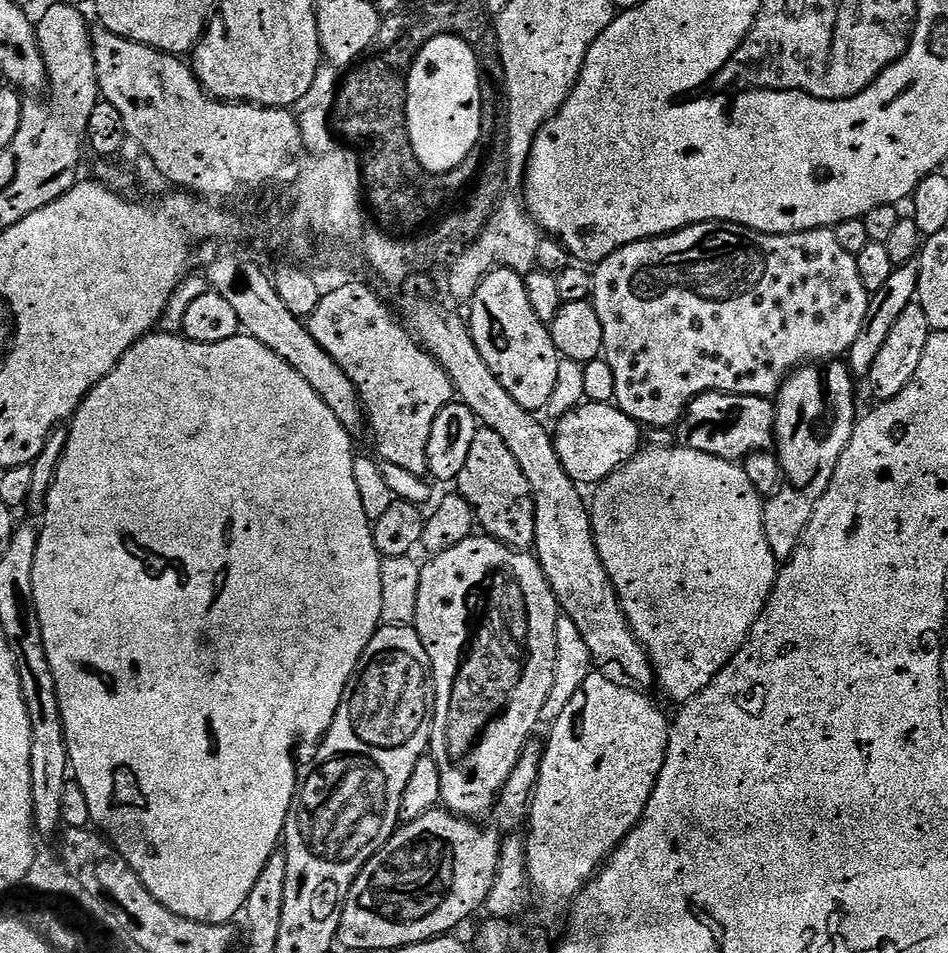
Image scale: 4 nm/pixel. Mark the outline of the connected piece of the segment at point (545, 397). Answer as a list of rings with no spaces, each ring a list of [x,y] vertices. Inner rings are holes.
[[[509,268],[494,269],[478,286],[470,308],[474,346],[478,346],[478,354],[486,358],[486,366],[490,366],[494,378],[506,386],[506,394],[527,412],[547,409],[562,357],[554,346],[549,325],[544,324],[530,306],[524,276]]]

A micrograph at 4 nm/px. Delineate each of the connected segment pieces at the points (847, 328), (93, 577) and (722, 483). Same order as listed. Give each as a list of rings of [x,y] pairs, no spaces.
[[[707,220],[704,224],[691,224],[690,227],[684,228],[680,232],[672,232],[668,236],[656,236],[652,240],[639,240],[630,246],[626,246],[622,250],[618,250],[614,254],[610,254],[610,258],[606,258],[601,264],[595,265],[592,272],[592,304],[598,310],[598,319],[602,322],[602,338],[604,339],[604,350],[602,359],[610,366],[610,370],[614,370],[614,403],[616,407],[621,408],[627,416],[634,418],[636,423],[648,428],[672,428],[675,429],[679,425],[680,419],[684,417],[684,411],[690,406],[690,402],[696,396],[701,396],[707,392],[729,392],[730,394],[742,394],[743,396],[766,396],[775,397],[779,392],[784,381],[796,371],[797,368],[807,365],[809,362],[820,362],[816,360],[824,360],[823,362],[832,362],[837,358],[843,357],[850,350],[850,346],[854,346],[854,338],[858,338],[858,330],[862,330],[862,322],[866,322],[866,310],[870,293],[866,290],[866,286],[862,286],[862,278],[858,275],[858,262],[855,256],[846,254],[846,250],[842,250],[842,245],[838,242],[835,231],[832,228],[815,228],[809,232],[795,232],[794,234],[786,234],[785,236],[771,236],[765,232],[755,232],[741,224],[722,224],[719,220]]]
[[[156,330],[156,331],[153,331],[153,332],[152,332],[152,333],[151,333],[151,334],[149,334],[149,335],[147,335],[147,336],[144,336],[144,337],[142,337],[142,338],[141,338],[141,339],[140,339],[140,340],[139,340],[139,342],[137,342],[137,343],[136,343],[136,345],[135,345],[135,346],[133,346],[133,348],[132,348],[132,349],[130,349],[130,351],[129,351],[129,352],[127,352],[127,354],[125,354],[125,356],[124,356],[124,357],[123,357],[123,358],[122,358],[122,359],[120,359],[120,361],[119,361],[119,362],[118,362],[118,366],[117,366],[117,367],[116,367],[116,368],[115,368],[115,369],[114,369],[114,370],[113,370],[113,371],[112,371],[112,372],[111,372],[111,373],[110,373],[110,374],[106,374],[106,375],[105,375],[105,376],[104,376],[104,377],[103,377],[103,378],[102,378],[102,379],[101,379],[101,380],[99,380],[99,381],[98,381],[98,382],[97,382],[97,383],[96,383],[96,384],[95,384],[95,385],[94,385],[94,386],[93,386],[93,388],[92,388],[92,393],[91,393],[91,394],[90,394],[90,395],[89,395],[89,396],[87,396],[87,398],[85,398],[85,399],[84,399],[84,400],[83,400],[83,401],[82,401],[82,403],[81,403],[81,404],[80,404],[80,410],[79,410],[79,413],[78,413],[78,418],[76,418],[76,419],[73,419],[73,420],[72,420],[72,421],[71,421],[71,424],[70,424],[70,429],[71,429],[71,443],[69,443],[69,444],[68,444],[68,445],[67,445],[67,446],[66,446],[66,450],[65,450],[65,451],[64,451],[64,453],[63,453],[63,454],[62,454],[62,458],[61,458],[61,459],[60,459],[60,465],[59,465],[59,466],[58,466],[58,470],[57,470],[57,471],[56,471],[56,479],[55,479],[55,481],[54,481],[54,482],[53,482],[53,484],[51,484],[51,486],[49,486],[49,488],[48,488],[48,494],[47,494],[47,497],[46,497],[46,499],[45,499],[45,500],[44,500],[44,501],[43,501],[43,504],[44,504],[44,503],[45,503],[45,504],[44,504],[44,528],[43,528],[43,524],[42,524],[42,527],[41,527],[41,528],[40,528],[40,529],[39,529],[39,533],[40,533],[40,541],[39,541],[39,542],[38,542],[38,550],[37,550],[37,551],[36,551],[36,557],[35,557],[35,558],[34,558],[34,602],[35,602],[35,603],[36,603],[36,605],[37,605],[37,606],[38,606],[38,618],[39,618],[39,619],[40,619],[40,621],[41,621],[41,622],[42,622],[42,638],[43,638],[43,639],[44,639],[44,649],[45,649],[45,650],[46,650],[46,658],[47,658],[47,659],[48,659],[48,661],[49,661],[49,662],[50,662],[50,670],[51,670],[51,671],[52,671],[52,673],[53,673],[53,674],[54,674],[54,682],[55,682],[55,683],[56,683],[56,689],[57,689],[57,690],[58,690],[58,702],[59,702],[59,703],[60,703],[60,713],[61,713],[61,714],[62,714],[62,722],[63,722],[63,723],[64,723],[64,733],[65,733],[65,734],[66,734],[66,746],[67,746],[67,747],[68,747],[68,762],[69,762],[69,765],[70,765],[70,772],[71,772],[71,775],[72,775],[72,776],[73,776],[73,777],[74,777],[74,780],[75,780],[75,783],[78,783],[78,784],[80,784],[80,785],[81,785],[81,786],[82,786],[82,794],[86,794],[86,806],[90,806],[90,814],[91,814],[91,815],[92,815],[92,824],[93,824],[93,825],[95,825],[95,827],[96,827],[96,828],[97,828],[97,829],[99,829],[99,831],[100,831],[100,832],[101,832],[101,833],[103,833],[103,835],[104,835],[104,836],[105,836],[105,837],[107,837],[107,839],[108,839],[108,840],[109,840],[109,841],[111,841],[111,843],[113,843],[113,844],[115,844],[115,845],[116,845],[116,848],[117,848],[117,849],[118,849],[118,850],[119,850],[119,851],[120,851],[120,852],[121,852],[121,853],[122,853],[122,854],[123,854],[123,855],[124,855],[124,857],[125,857],[125,858],[126,858],[126,862],[127,862],[127,863],[128,863],[128,865],[129,865],[129,866],[131,866],[131,868],[133,868],[133,870],[134,870],[134,871],[136,871],[136,873],[137,873],[137,874],[138,874],[138,878],[139,878],[139,879],[140,879],[140,881],[141,881],[141,882],[142,882],[142,883],[144,883],[144,885],[145,885],[145,886],[146,886],[146,890],[150,890],[150,894],[154,894],[154,898],[155,898],[155,899],[156,899],[156,900],[157,900],[157,901],[158,901],[158,902],[162,902],[162,906],[166,906],[166,907],[167,907],[167,908],[169,908],[169,909],[170,909],[170,911],[171,911],[171,912],[173,912],[173,913],[174,913],[174,914],[178,914],[178,915],[179,915],[179,916],[181,916],[181,917],[182,917],[182,918],[190,918],[190,919],[191,919],[191,920],[197,920],[197,921],[198,921],[198,922],[206,922],[206,923],[207,923],[207,924],[226,924],[226,923],[229,923],[229,922],[232,922],[232,921],[235,921],[235,919],[234,919],[234,918],[235,918],[235,916],[236,916],[236,915],[237,915],[237,916],[238,916],[238,917],[239,917],[239,916],[240,916],[240,915],[241,915],[241,913],[243,913],[243,910],[244,910],[244,904],[245,904],[245,903],[246,903],[246,901],[247,901],[247,900],[248,900],[248,895],[249,895],[249,894],[250,894],[250,890],[254,890],[254,882],[258,882],[258,874],[262,874],[262,866],[266,866],[266,862],[267,862],[267,861],[268,861],[268,860],[269,860],[269,858],[271,858],[271,857],[272,857],[272,855],[274,855],[274,853],[276,853],[276,852],[277,852],[277,850],[278,850],[278,845],[279,845],[279,844],[280,844],[280,843],[281,843],[281,840],[282,840],[282,837],[283,837],[283,834],[284,834],[284,823],[285,823],[285,822],[286,822],[286,818],[287,818],[287,817],[288,817],[288,811],[289,811],[289,810],[290,810],[290,806],[291,806],[291,805],[292,805],[292,799],[294,799],[294,798],[295,798],[295,796],[296,796],[296,793],[297,793],[297,791],[298,791],[298,776],[297,776],[297,780],[296,780],[296,760],[295,760],[295,758],[294,758],[294,757],[292,757],[292,751],[294,751],[294,750],[295,750],[295,748],[296,748],[296,739],[298,739],[298,738],[299,738],[299,736],[317,736],[317,738],[320,738],[320,737],[323,737],[323,736],[324,736],[324,735],[325,735],[325,733],[327,733],[327,731],[328,731],[328,727],[329,727],[329,726],[331,726],[331,725],[332,725],[332,723],[333,723],[333,722],[334,722],[334,718],[335,718],[335,717],[336,717],[336,715],[337,715],[337,714],[338,714],[338,706],[339,706],[339,705],[340,705],[340,704],[341,704],[341,703],[342,703],[342,701],[343,701],[343,700],[344,700],[344,692],[345,692],[345,690],[347,690],[347,688],[348,688],[348,684],[349,684],[349,683],[350,683],[350,681],[351,681],[351,680],[352,680],[352,676],[353,676],[353,674],[355,674],[355,673],[356,673],[356,667],[357,667],[357,666],[358,666],[358,662],[359,662],[359,661],[360,661],[360,659],[361,659],[361,658],[362,658],[362,654],[363,654],[363,653],[364,653],[364,651],[365,651],[365,650],[366,650],[366,646],[367,646],[367,645],[368,645],[368,643],[369,643],[369,642],[370,642],[370,638],[374,638],[374,634],[375,634],[375,633],[376,633],[376,630],[377,630],[377,628],[379,628],[379,627],[381,627],[381,624],[382,624],[382,621],[381,621],[381,614],[382,614],[382,606],[383,606],[383,602],[382,602],[382,574],[381,574],[381,573],[380,573],[380,565],[381,565],[381,561],[382,561],[382,557],[381,557],[381,555],[380,555],[380,552],[379,552],[379,550],[377,550],[377,549],[376,549],[376,543],[375,543],[375,542],[374,542],[374,538],[373,538],[373,537],[372,537],[372,525],[373,525],[373,521],[371,521],[371,520],[368,520],[368,519],[367,519],[367,518],[366,518],[366,510],[362,510],[362,498],[361,498],[361,497],[360,497],[360,496],[359,496],[359,494],[358,494],[358,485],[357,485],[357,484],[356,484],[356,483],[354,483],[354,462],[355,462],[355,461],[356,461],[356,456],[355,456],[355,455],[354,455],[354,451],[353,451],[353,452],[352,452],[352,440],[354,440],[354,436],[353,436],[353,433],[350,433],[350,432],[348,432],[348,431],[347,431],[347,430],[345,430],[345,429],[344,429],[344,427],[343,427],[343,426],[342,426],[342,422],[338,422],[338,418],[334,418],[334,410],[330,410],[330,406],[326,406],[326,402],[325,402],[325,401],[324,401],[324,399],[322,399],[322,397],[320,397],[320,396],[319,396],[319,395],[318,395],[318,394],[314,394],[314,390],[310,390],[310,382],[306,382],[306,378],[302,378],[302,377],[301,377],[301,376],[299,376],[299,375],[298,375],[298,373],[297,373],[297,372],[295,372],[295,370],[293,370],[293,368],[291,368],[291,366],[290,366],[290,365],[289,365],[289,364],[287,364],[287,363],[286,363],[286,362],[282,362],[282,358],[278,358],[278,354],[274,354],[274,353],[273,353],[273,352],[271,352],[271,351],[270,351],[270,350],[266,350],[266,346],[262,346],[262,342],[258,342],[258,341],[257,341],[257,340],[255,340],[255,339],[254,339],[254,338],[253,338],[253,337],[252,337],[252,336],[250,336],[250,335],[247,335],[247,334],[241,334],[241,335],[238,335],[238,336],[235,336],[235,337],[234,337],[234,338],[230,338],[230,339],[229,339],[229,340],[227,340],[227,341],[226,341],[226,342],[214,342],[214,343],[213,343],[213,344],[199,344],[199,343],[198,343],[198,342],[194,342],[194,341],[193,341],[193,340],[186,340],[186,339],[184,339],[184,337],[183,337],[183,335],[180,335],[180,334],[176,334],[176,336],[171,336],[171,334],[170,334],[170,333],[168,333],[168,332],[160,332],[160,331],[161,331],[161,330]]]
[[[675,446],[676,448],[648,448],[636,453],[634,459],[626,462],[617,472],[612,472],[604,479],[595,489],[596,497],[591,497],[590,511],[592,514],[592,529],[594,530],[594,538],[598,546],[598,554],[602,558],[602,562],[606,566],[606,574],[610,578],[610,582],[614,586],[614,590],[620,599],[622,610],[626,614],[626,618],[630,622],[630,626],[636,632],[636,636],[640,639],[640,645],[648,651],[648,658],[652,662],[652,670],[654,673],[655,683],[664,687],[664,692],[672,700],[677,700],[677,705],[683,706],[689,700],[693,700],[698,694],[702,694],[702,690],[706,690],[706,686],[710,686],[710,682],[714,682],[714,678],[722,671],[730,662],[730,658],[734,658],[734,654],[738,654],[738,650],[748,641],[750,630],[754,626],[754,622],[758,622],[758,618],[762,614],[762,610],[766,606],[766,602],[770,598],[770,594],[776,585],[776,573],[778,571],[778,561],[775,554],[770,550],[770,542],[766,542],[766,526],[764,525],[764,505],[760,492],[750,482],[750,478],[746,478],[743,467],[739,463],[723,460],[714,454],[706,454],[702,450],[694,450],[693,448],[685,448],[683,446]]]

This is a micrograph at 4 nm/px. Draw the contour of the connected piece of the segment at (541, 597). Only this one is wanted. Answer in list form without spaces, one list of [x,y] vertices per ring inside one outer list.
[[[473,534],[470,538],[466,538],[466,542],[458,542],[458,546],[450,550],[437,552],[429,560],[432,561],[428,565],[425,563],[420,569],[421,582],[418,586],[414,627],[422,638],[422,646],[426,646],[436,691],[436,713],[432,727],[430,755],[438,762],[439,773],[442,774],[440,799],[443,807],[458,816],[480,818],[483,812],[491,813],[495,809],[500,791],[510,778],[510,774],[514,774],[514,766],[518,766],[518,758],[522,750],[533,739],[532,731],[542,724],[543,707],[550,698],[550,690],[555,682],[555,630],[562,613],[560,605],[556,603],[556,596],[552,593],[550,582],[531,551],[510,548],[501,540],[494,540],[487,534]]]

